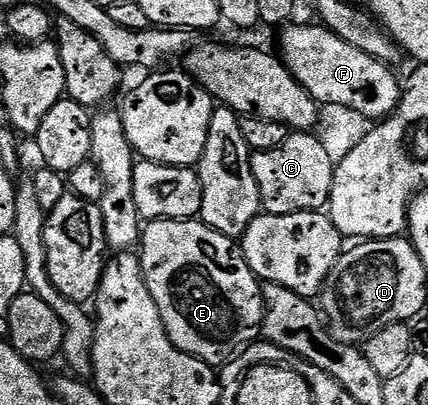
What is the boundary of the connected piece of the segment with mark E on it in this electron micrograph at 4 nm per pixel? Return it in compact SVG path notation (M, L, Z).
M198 218L193 219L152 219L142 228L141 231L141 262L143 265L143 276L145 285L149 285L149 293L153 301L157 301L157 309L163 318L163 324L167 326L169 337L177 349L197 357L201 361L212 365L230 363L244 348L250 346L260 338L263 329L263 289L261 281L249 269L245 261L240 244L234 239L217 233L211 227L206 227Z

